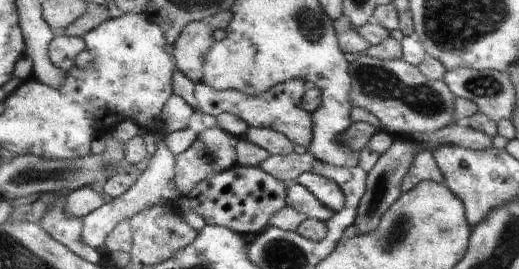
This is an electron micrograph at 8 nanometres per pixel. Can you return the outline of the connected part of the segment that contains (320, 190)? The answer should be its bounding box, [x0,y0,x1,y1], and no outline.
[287,173,345,213]

